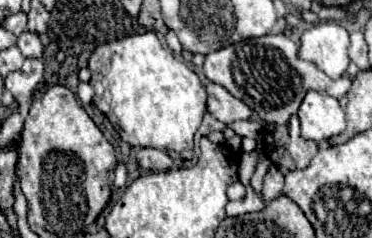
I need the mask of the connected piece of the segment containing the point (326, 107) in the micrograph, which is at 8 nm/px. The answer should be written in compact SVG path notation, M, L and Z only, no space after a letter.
M309 91L299 107L301 135L313 141L325 141L345 129L345 113L331 95Z

